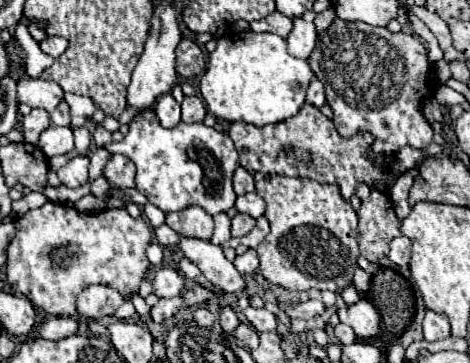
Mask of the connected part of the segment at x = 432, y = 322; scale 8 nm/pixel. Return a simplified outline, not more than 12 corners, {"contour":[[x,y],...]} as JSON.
{"contour":[[427,310],[423,336],[427,342],[449,338],[447,318]]}

